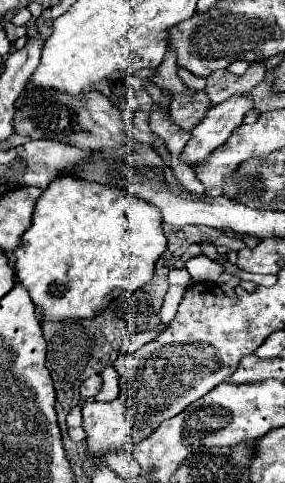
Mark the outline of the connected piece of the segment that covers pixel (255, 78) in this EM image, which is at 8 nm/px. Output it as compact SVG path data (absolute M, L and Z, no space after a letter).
M259 62L251 64L243 76L235 76L229 70L215 70L213 74L209 74L205 86L211 106L217 106L231 96L249 94L265 78L265 72L267 70Z

